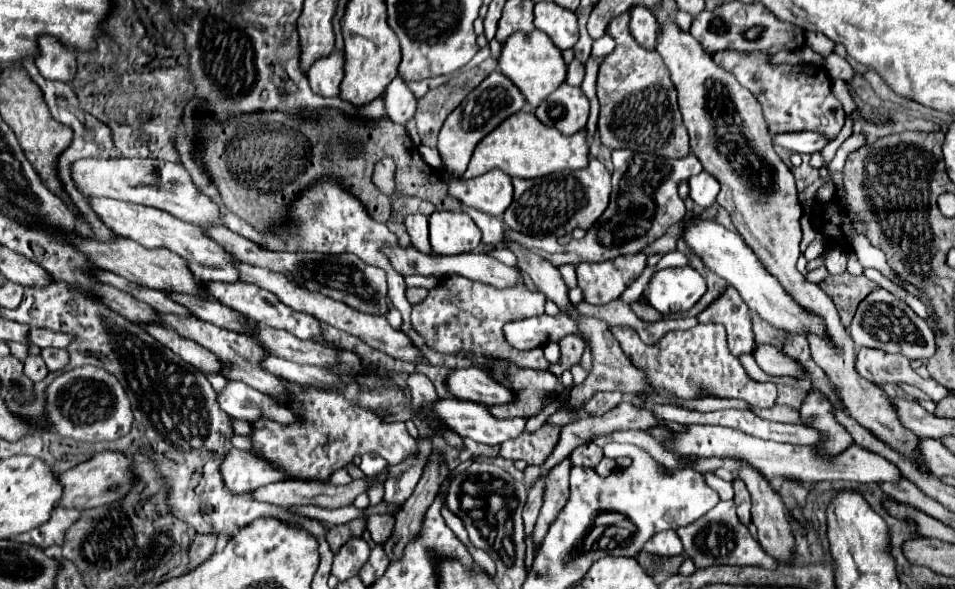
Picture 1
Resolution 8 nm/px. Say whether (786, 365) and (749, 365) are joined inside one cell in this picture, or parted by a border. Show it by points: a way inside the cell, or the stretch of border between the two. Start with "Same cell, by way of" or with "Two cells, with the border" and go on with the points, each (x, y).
Two cells, with the border (752, 353), (752, 356), (754, 357), (756, 364), (766, 374), (769, 374), (771, 377), (775, 377), (777, 379)

